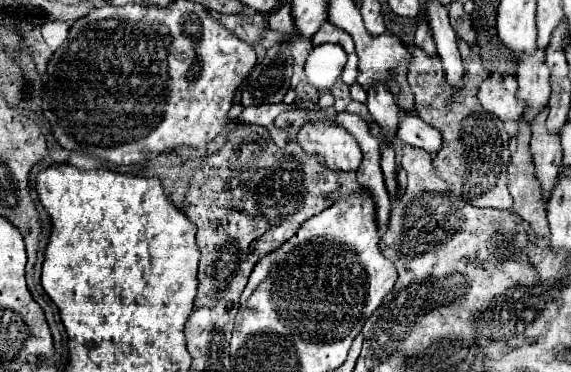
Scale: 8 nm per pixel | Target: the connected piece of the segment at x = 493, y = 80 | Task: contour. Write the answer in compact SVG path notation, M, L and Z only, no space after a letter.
M489 76L479 92L477 98L481 106L485 106L491 114L499 120L521 120L525 112L525 104L517 98L517 80L515 76Z

